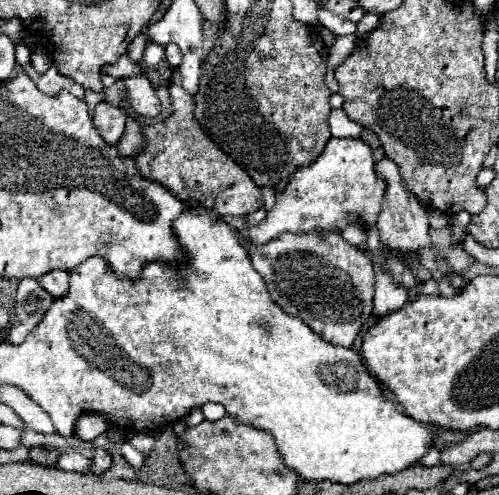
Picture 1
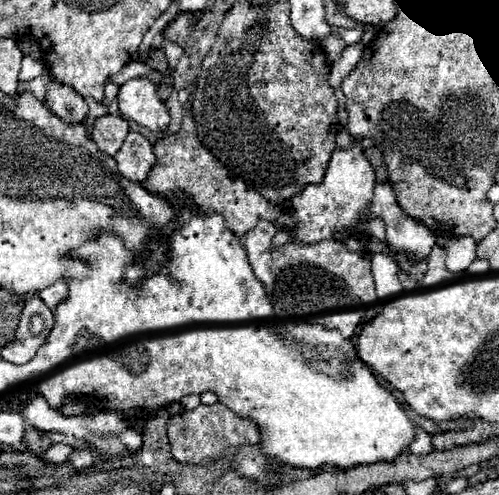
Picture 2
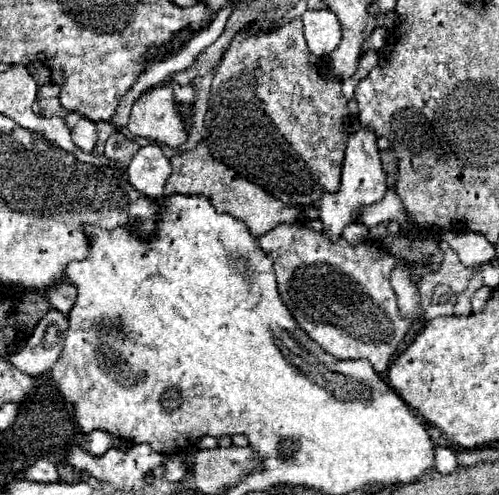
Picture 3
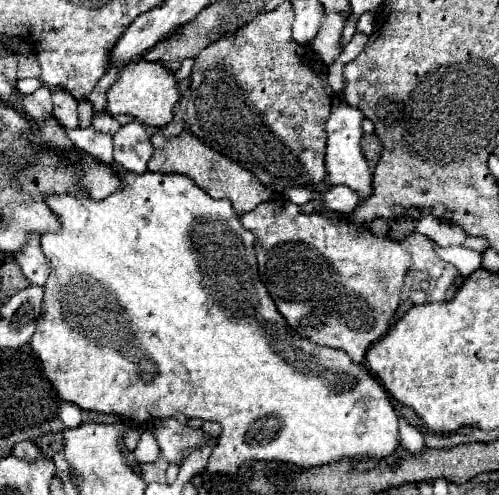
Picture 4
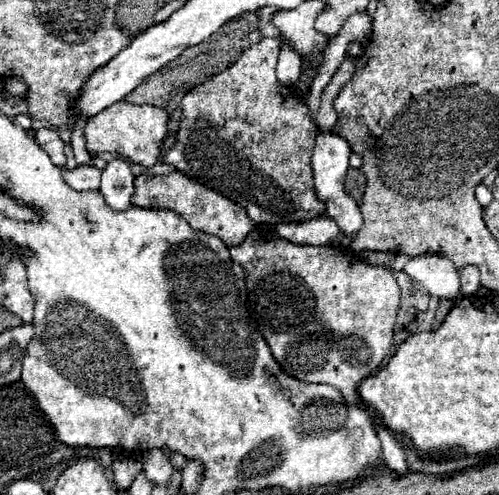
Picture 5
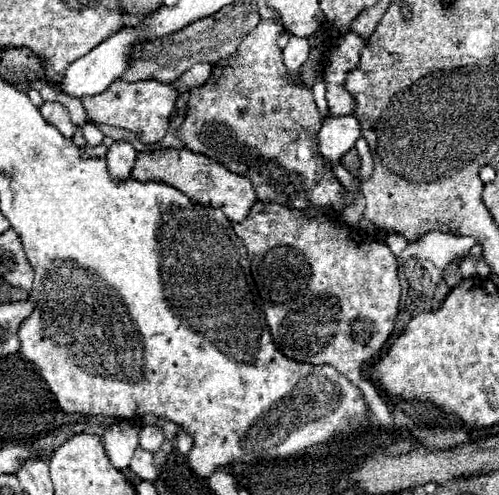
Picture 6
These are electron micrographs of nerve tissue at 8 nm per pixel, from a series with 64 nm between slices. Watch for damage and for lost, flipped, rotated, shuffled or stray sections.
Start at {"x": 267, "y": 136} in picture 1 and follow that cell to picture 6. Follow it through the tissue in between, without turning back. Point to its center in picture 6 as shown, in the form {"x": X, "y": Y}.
{"x": 248, "y": 116}

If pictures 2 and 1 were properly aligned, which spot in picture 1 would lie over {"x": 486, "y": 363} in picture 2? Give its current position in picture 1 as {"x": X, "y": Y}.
{"x": 489, "y": 373}

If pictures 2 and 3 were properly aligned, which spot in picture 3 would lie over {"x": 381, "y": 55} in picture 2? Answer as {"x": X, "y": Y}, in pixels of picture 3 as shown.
{"x": 392, "y": 62}

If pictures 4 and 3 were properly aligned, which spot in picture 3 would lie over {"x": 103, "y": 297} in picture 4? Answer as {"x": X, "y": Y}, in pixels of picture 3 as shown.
{"x": 125, "y": 322}

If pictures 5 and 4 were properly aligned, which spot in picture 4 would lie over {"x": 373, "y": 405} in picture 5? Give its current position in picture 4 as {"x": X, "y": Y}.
{"x": 383, "y": 373}

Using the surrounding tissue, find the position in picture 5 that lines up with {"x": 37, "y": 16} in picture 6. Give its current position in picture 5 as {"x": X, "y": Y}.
{"x": 30, "y": 45}

